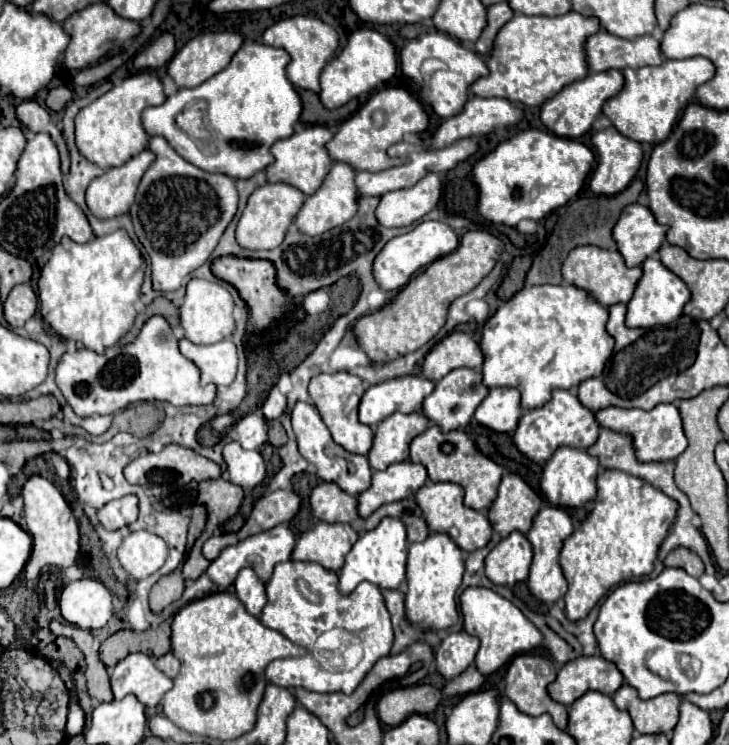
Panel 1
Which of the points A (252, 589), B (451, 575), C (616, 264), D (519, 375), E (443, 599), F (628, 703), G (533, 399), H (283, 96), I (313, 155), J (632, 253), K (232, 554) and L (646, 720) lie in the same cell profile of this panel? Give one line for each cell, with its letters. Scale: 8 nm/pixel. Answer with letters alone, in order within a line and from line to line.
A
B E
C
D G
F L
H
I
J
K

